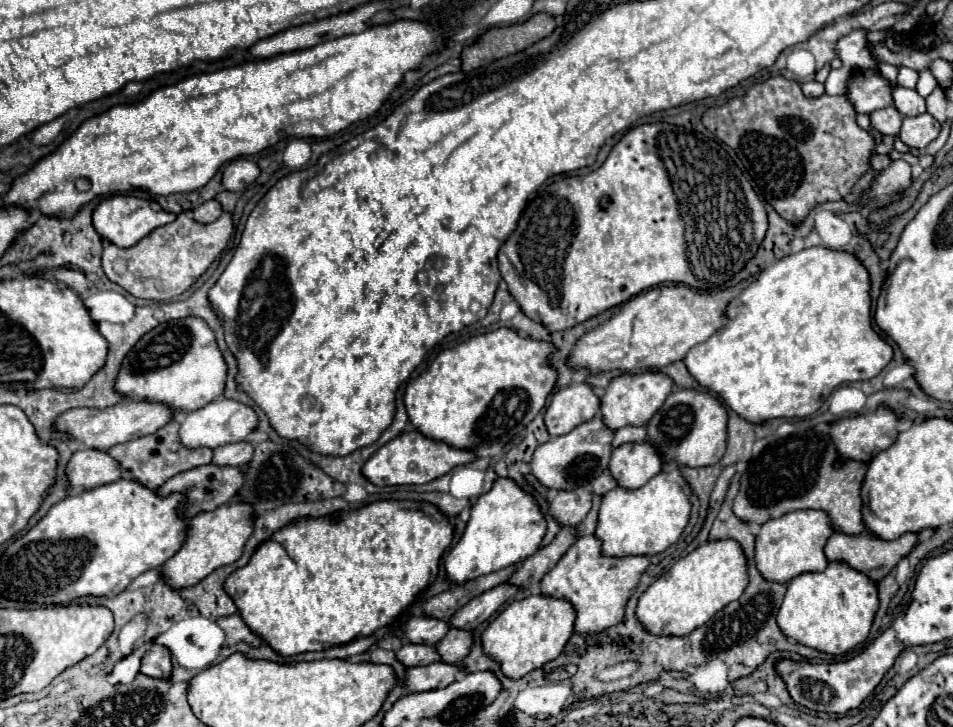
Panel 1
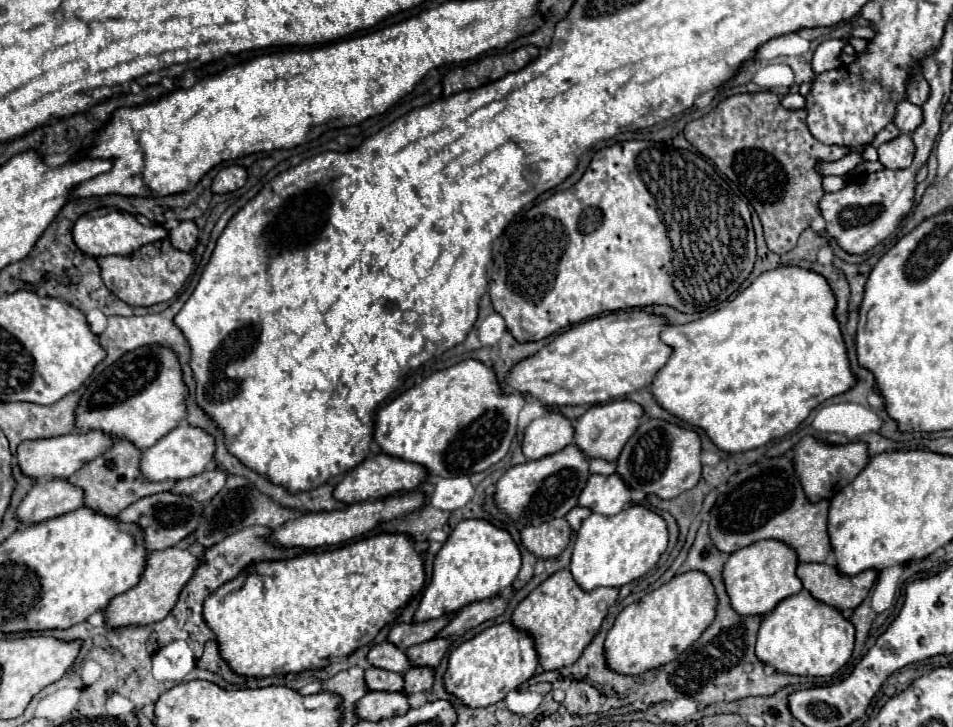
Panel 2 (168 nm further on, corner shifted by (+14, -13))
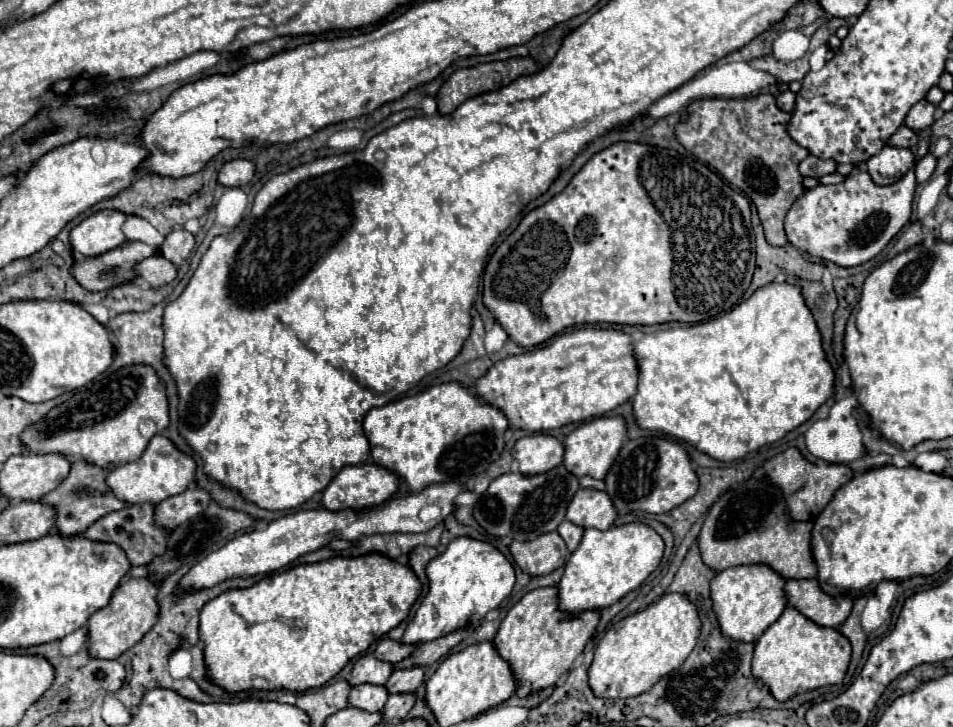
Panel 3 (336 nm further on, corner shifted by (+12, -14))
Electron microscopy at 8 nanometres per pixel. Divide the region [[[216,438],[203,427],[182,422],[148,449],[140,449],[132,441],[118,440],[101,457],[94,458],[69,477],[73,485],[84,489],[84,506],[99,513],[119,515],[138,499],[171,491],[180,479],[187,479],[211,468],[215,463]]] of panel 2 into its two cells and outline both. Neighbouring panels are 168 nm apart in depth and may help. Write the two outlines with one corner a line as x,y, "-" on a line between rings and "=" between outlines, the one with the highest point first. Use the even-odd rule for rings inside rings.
182,422
176,429
161,437
155,445
143,450
140,470
148,481
165,481
187,479
211,468
215,463
216,438
203,427
=
127,439
118,440
112,448
108,449
101,457
94,458
69,477
73,485
84,489
84,506
98,510
99,513
119,515
121,511
133,505
138,499
156,493
171,491
176,486
176,480
148,481
140,470
143,449
138,448

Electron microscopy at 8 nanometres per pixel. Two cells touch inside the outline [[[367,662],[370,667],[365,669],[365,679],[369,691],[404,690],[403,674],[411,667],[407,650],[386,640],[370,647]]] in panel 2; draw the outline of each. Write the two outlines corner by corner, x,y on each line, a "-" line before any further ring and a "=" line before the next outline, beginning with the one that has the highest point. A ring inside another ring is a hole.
388,640
370,647
370,651
367,653
367,662
371,667
400,674
406,673
407,669
411,667
407,650
402,650
401,646
394,645
=
368,667
365,669
366,684
369,685
369,691
388,691
394,692
404,690
403,674
379,669
378,667

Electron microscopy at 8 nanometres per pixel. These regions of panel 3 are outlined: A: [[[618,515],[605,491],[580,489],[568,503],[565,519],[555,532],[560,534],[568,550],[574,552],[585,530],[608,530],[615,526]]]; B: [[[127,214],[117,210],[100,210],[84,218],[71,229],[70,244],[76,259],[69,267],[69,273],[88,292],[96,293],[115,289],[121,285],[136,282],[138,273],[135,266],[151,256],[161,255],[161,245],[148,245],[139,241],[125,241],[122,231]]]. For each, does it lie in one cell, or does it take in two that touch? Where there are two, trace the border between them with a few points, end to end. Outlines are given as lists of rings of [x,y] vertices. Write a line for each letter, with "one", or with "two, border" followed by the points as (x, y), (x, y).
A: two, border (564, 519), (578, 525), (584, 531)
B: two, border (124, 240), (120, 245), (98, 255), (90, 257), (78, 256)

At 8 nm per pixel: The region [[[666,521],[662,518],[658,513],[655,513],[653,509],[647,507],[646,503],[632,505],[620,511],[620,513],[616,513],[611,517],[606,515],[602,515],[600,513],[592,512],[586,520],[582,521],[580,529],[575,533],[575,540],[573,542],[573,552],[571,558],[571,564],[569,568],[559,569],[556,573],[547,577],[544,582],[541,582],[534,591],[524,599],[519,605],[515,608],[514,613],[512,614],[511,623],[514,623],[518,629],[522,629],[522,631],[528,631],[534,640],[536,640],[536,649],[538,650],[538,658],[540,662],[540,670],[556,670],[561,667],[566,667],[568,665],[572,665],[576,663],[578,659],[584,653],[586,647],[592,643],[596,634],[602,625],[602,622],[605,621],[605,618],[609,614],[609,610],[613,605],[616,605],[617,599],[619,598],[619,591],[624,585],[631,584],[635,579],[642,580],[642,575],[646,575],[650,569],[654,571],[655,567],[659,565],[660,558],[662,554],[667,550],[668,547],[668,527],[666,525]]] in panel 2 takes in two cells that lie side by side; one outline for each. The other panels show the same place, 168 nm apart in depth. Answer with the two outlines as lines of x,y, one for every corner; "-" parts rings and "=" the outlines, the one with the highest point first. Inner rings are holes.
646,503
632,505
611,517
592,512
575,533
570,572
585,591
595,587
622,588
635,579
642,580
650,569
659,565
668,547
666,521
=
570,568
559,569
556,573
547,577
534,591
515,608
512,614
511,623
518,629
528,631
536,640
536,649
540,662
540,670
556,670
576,663
584,653
586,647
592,643
596,634
609,614
609,610
616,605
619,598
620,588
616,587
595,587
590,591
585,591
574,580

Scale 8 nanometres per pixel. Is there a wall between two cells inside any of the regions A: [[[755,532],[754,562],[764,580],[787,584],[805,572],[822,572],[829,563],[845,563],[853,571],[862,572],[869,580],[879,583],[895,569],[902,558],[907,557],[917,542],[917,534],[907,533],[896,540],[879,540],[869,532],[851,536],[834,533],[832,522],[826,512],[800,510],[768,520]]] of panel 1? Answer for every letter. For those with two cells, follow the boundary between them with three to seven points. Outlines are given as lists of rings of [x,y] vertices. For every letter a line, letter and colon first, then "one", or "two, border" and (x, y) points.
A: two, border (833, 532), (823, 546), (823, 553), (828, 563)

